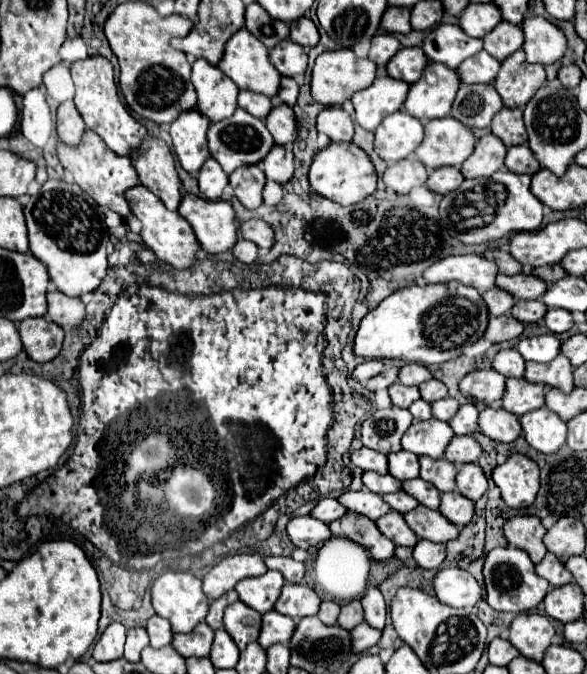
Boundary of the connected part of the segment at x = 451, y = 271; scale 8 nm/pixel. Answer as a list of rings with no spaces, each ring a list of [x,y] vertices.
[[[475,253],[445,257],[443,261],[437,261],[423,273],[427,283],[449,283],[451,279],[457,279],[463,285],[479,289],[481,293],[495,287],[497,275],[497,265]]]

